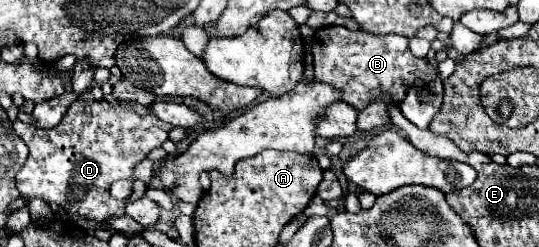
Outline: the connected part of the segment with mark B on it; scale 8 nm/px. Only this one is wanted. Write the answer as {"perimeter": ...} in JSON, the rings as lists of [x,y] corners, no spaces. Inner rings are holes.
{"perimeter":[[[337,25],[321,27],[313,37],[315,79],[329,85],[341,85],[341,89],[345,89],[343,101],[357,105],[359,111],[365,109],[365,105],[369,105],[373,97],[385,91],[391,93],[397,103],[401,103],[409,87],[413,87],[417,79],[431,81],[437,77],[437,69],[427,59],[415,57],[409,51],[407,41],[409,39],[399,37],[395,33],[373,35]]]}

